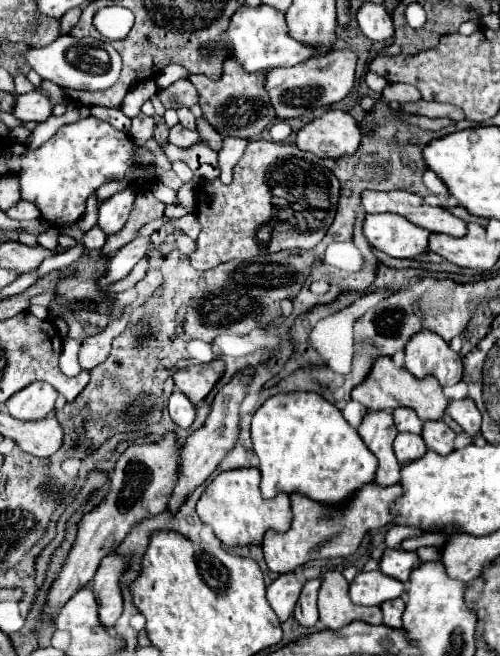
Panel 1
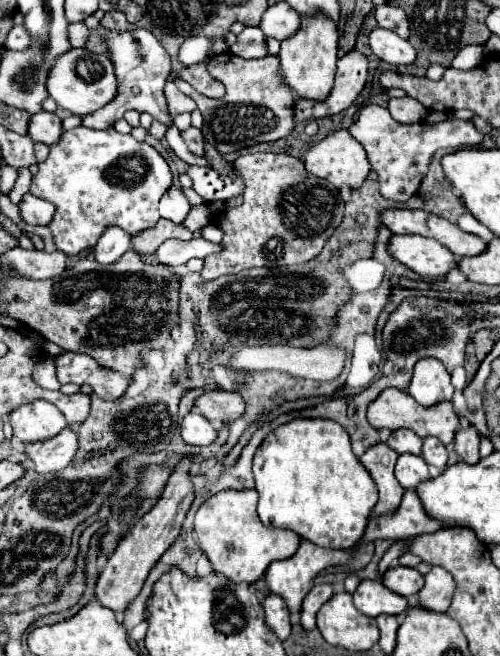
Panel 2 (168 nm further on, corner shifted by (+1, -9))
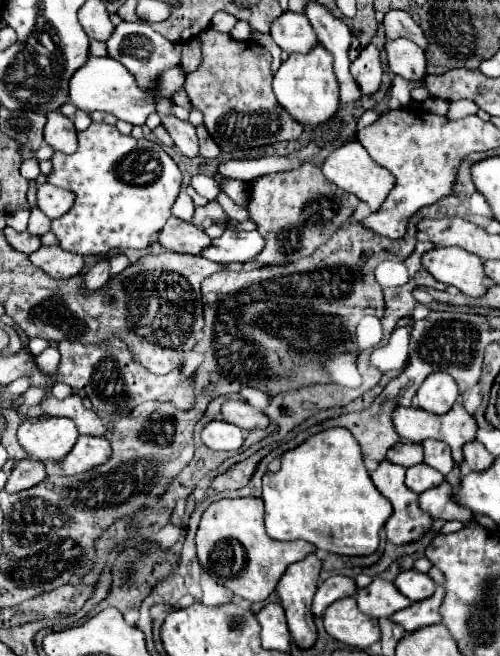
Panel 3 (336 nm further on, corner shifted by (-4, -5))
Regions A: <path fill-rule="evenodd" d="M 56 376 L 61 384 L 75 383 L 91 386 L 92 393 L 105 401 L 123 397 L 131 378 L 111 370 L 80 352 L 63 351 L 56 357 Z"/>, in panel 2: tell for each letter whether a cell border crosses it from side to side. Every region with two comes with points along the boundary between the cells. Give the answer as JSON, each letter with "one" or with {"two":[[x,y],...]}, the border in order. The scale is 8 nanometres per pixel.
{"A":"one"}

